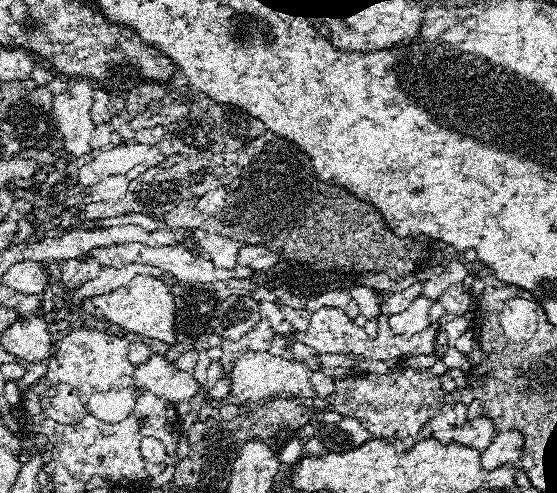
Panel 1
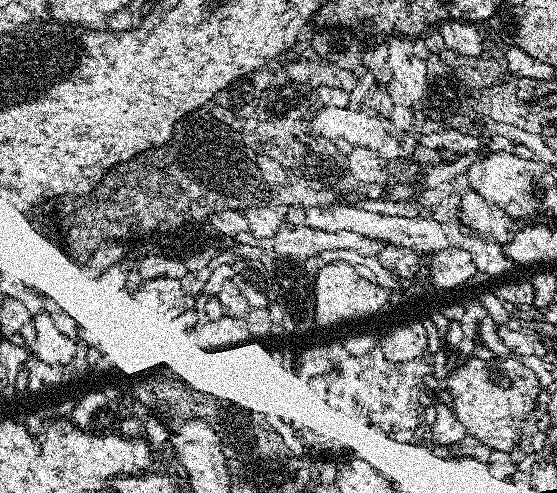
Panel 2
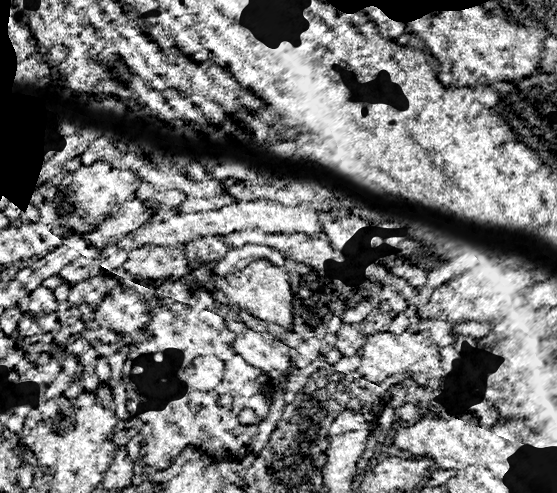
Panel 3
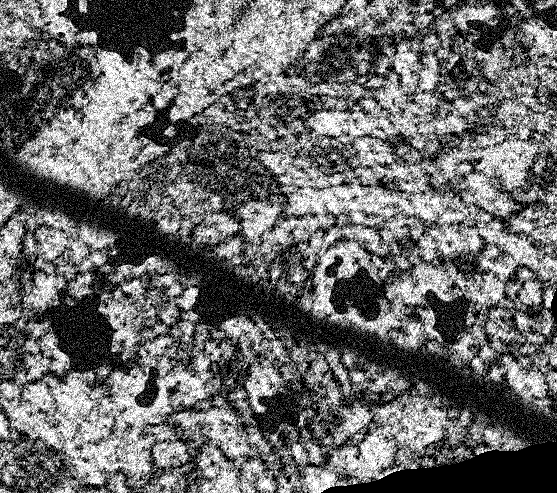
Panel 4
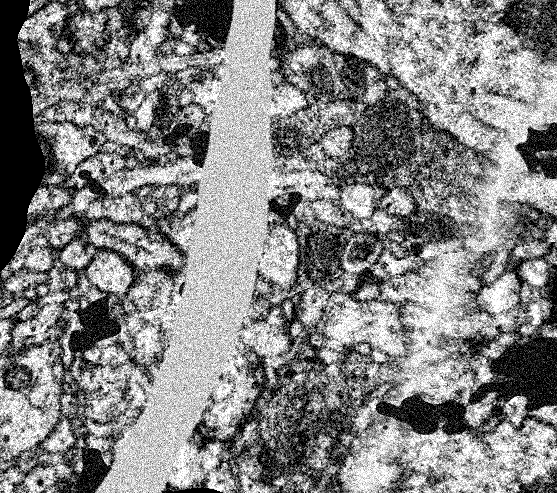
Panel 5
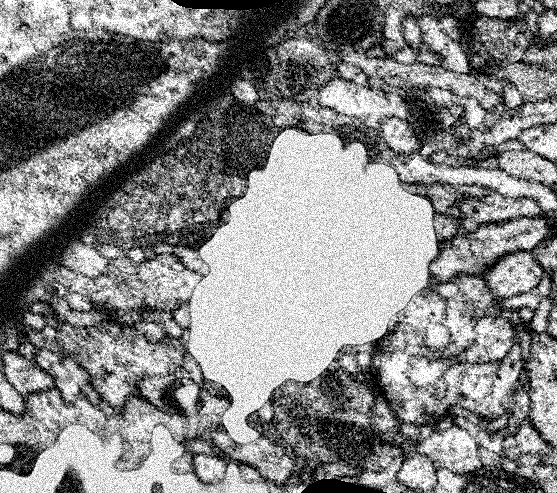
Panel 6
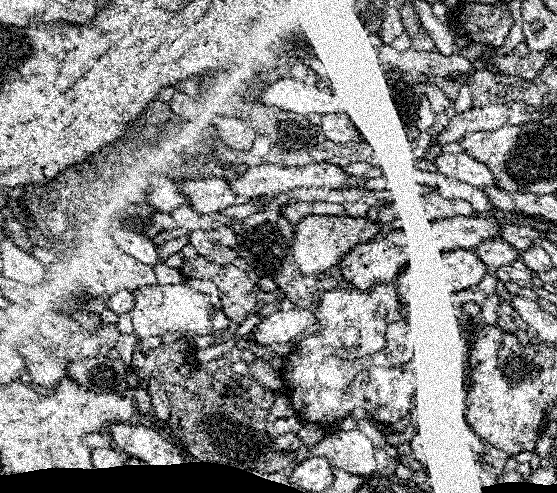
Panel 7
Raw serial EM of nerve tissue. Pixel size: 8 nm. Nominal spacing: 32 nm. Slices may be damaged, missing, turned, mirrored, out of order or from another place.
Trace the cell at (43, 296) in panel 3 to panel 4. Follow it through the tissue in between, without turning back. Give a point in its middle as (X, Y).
(531, 295)

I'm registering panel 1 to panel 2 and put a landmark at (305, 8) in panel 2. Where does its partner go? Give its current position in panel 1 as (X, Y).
(177, 53)

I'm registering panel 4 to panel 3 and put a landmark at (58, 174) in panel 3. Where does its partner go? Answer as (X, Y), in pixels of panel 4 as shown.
(552, 144)

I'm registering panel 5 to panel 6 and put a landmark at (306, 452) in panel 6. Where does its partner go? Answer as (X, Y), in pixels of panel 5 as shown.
(323, 461)

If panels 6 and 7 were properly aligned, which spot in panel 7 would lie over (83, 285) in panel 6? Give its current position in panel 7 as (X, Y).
(22, 295)

